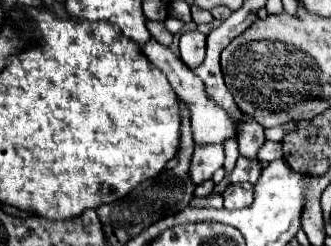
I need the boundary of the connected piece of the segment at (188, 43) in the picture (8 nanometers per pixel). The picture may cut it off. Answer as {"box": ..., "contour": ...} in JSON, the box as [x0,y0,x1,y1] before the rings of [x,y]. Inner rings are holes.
{"box":[181,32,205,68],"contour":[[[185,32],[181,36],[181,60],[189,68],[197,68],[205,60],[205,36],[201,32]]]}

